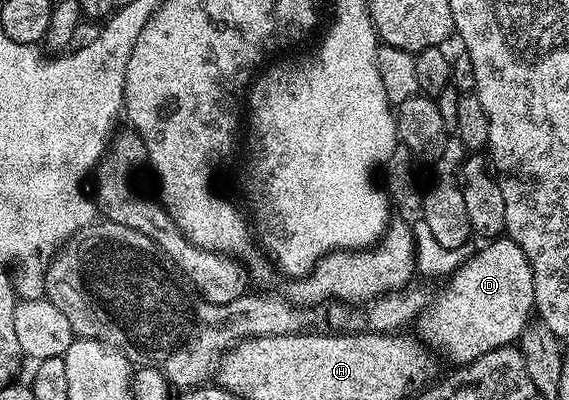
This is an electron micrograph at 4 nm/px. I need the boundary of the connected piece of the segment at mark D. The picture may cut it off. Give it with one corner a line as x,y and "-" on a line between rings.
491,238
484,244
487,245
480,247
463,265
450,273
451,281
436,296
434,293
417,321
418,339
428,349
436,353
444,352
455,366
473,362
481,358
481,354
489,354
489,350
514,345
525,326
531,323
535,312
533,270
529,266
529,258
525,258
525,250
521,250
521,246
509,238

